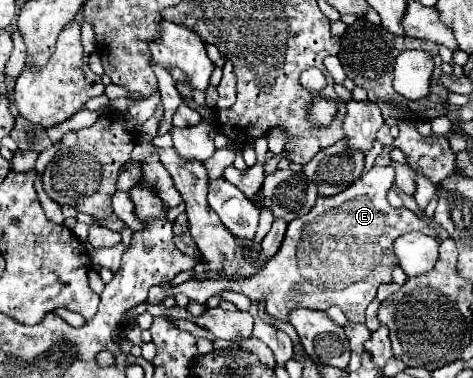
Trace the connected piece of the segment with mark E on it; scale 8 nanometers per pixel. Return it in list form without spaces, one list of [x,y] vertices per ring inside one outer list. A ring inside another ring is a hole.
[[[371,167],[367,173],[349,187],[349,191],[341,191],[341,195],[319,197],[315,207],[289,223],[285,241],[273,259],[265,263],[265,267],[253,275],[249,281],[229,281],[229,279],[203,279],[203,281],[187,281],[179,287],[167,287],[167,297],[175,297],[177,293],[187,293],[193,301],[205,303],[209,297],[219,295],[225,289],[245,293],[249,299],[261,301],[265,299],[265,309],[273,317],[287,321],[289,309],[307,307],[307,309],[329,309],[331,305],[341,307],[349,321],[363,323],[365,309],[375,299],[379,283],[389,283],[391,267],[397,265],[393,255],[393,239],[397,235],[419,231],[430,237],[437,237],[435,230],[426,223],[421,223],[417,215],[413,215],[407,207],[391,207],[387,203],[387,191],[393,187],[395,167]],[[301,251],[305,255],[325,255],[321,263],[333,263],[333,283],[337,287],[313,287],[305,275],[301,275]]]

